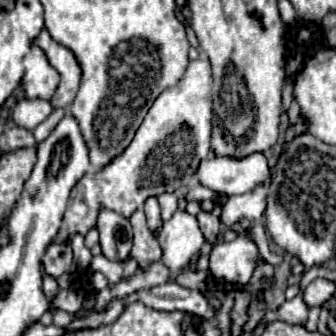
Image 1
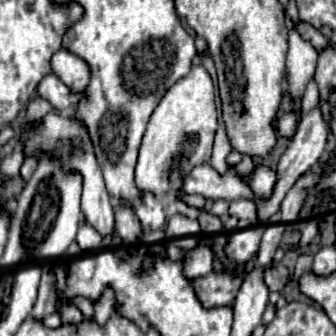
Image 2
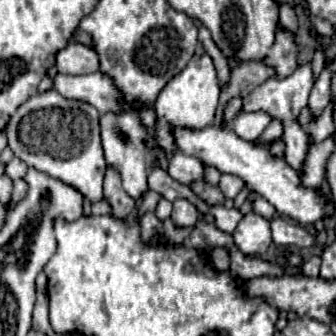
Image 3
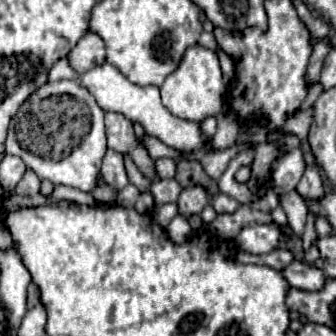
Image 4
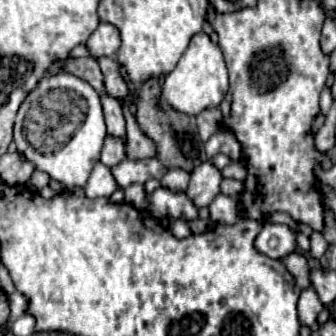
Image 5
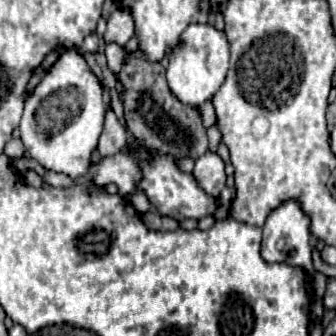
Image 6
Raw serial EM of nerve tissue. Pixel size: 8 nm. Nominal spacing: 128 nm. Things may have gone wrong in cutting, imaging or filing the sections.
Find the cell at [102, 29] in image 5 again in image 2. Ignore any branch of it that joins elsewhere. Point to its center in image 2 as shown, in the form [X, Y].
[69, 68]

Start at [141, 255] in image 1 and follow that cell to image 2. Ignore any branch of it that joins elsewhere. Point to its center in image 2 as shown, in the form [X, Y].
[127, 226]

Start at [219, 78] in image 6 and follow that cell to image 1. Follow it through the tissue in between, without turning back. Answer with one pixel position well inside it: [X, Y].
[175, 137]

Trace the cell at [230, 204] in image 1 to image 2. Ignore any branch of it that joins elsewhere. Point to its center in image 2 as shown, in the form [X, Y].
[308, 143]

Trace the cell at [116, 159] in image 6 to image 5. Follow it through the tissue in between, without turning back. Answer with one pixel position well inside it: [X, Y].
[129, 172]

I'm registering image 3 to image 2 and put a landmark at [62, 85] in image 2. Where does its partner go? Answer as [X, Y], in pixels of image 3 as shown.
[61, 78]

